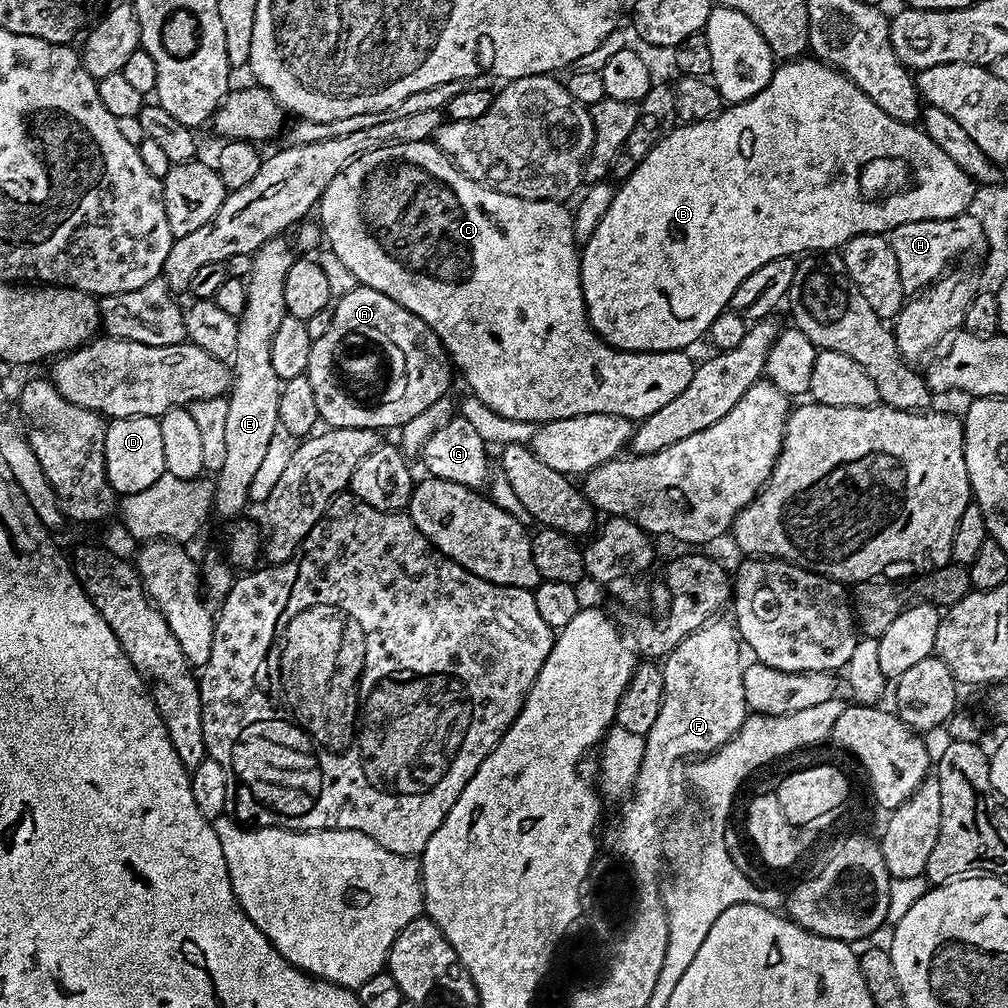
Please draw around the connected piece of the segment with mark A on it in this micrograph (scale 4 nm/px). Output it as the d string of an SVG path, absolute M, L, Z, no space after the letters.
M358 286L350 290L350 294L339 297L332 308L334 322L330 322L330 330L322 334L322 338L312 341L310 350L310 362L306 375L310 378L310 386L314 386L314 398L318 406L320 420L328 428L384 428L399 429L410 418L418 415L418 404L412 402L392 402L390 406L380 406L372 410L362 410L360 406L354 406L346 396L344 384L338 380L334 368L330 366L332 350L340 342L348 342L350 336L437 336L436 331L422 318L418 318L410 310L403 308L394 298L382 294L373 288Z

